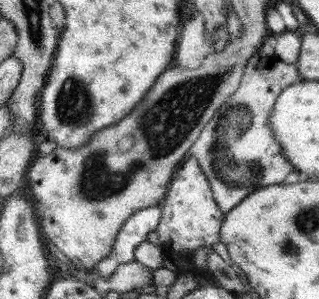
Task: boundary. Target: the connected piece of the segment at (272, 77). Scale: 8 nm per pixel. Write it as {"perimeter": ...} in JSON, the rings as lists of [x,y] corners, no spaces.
{"perimeter":[[[259,53],[252,55],[247,62],[239,87],[236,92],[219,108],[215,115],[207,122],[198,135],[196,142],[189,148],[190,156],[198,162],[202,173],[210,184],[216,205],[226,215],[236,207],[243,198],[252,192],[271,185],[282,185],[286,177],[295,172],[292,163],[286,159],[282,147],[278,145],[273,130],[269,125],[274,103],[278,95],[287,86],[299,83],[302,80],[295,64],[286,64],[278,60],[276,56],[260,56]]]}

